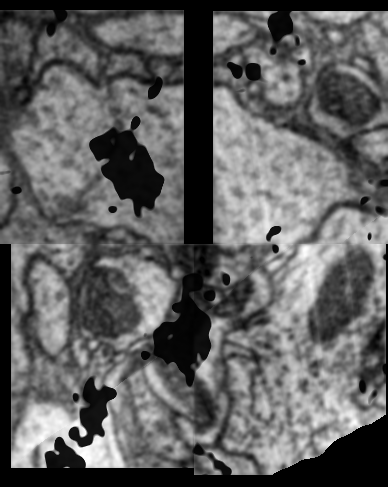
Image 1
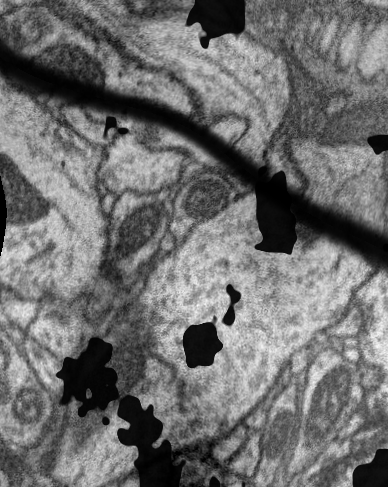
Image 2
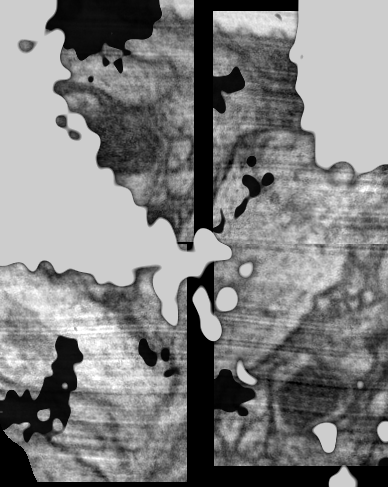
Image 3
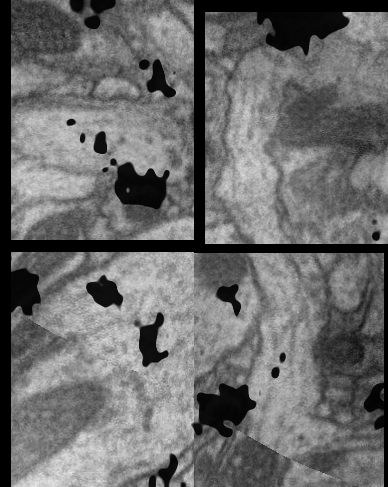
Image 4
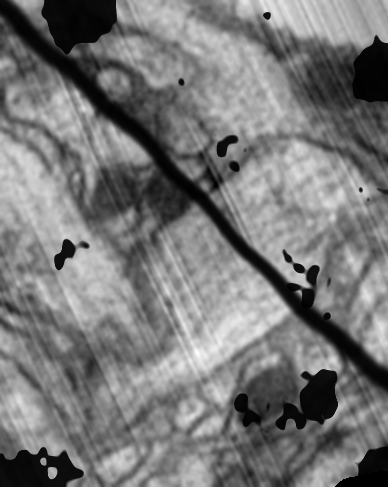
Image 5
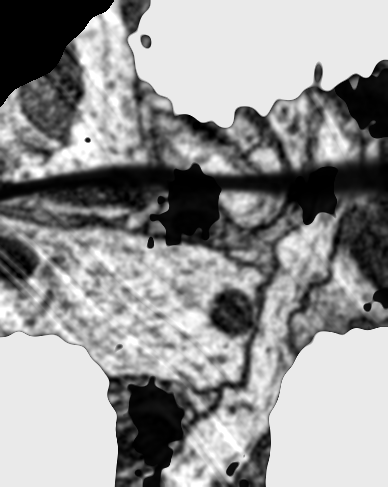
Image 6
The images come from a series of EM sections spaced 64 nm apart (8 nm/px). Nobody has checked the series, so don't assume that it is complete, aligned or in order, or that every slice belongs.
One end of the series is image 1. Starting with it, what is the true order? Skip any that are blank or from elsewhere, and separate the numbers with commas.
1, 3, 5, 2, 6, 4

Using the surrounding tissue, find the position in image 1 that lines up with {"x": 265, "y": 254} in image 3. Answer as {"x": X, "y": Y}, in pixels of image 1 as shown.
{"x": 222, "y": 169}

